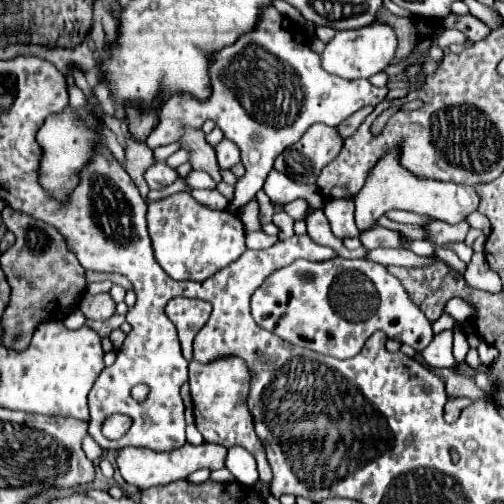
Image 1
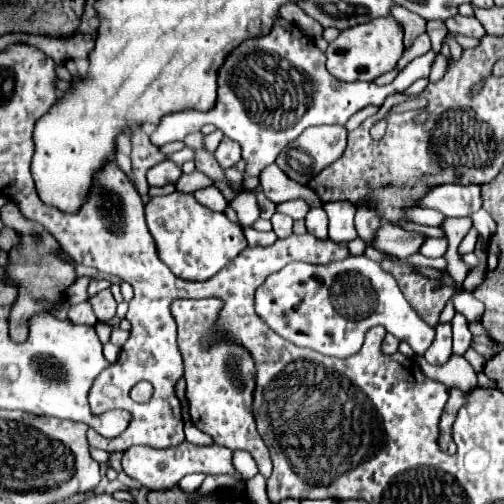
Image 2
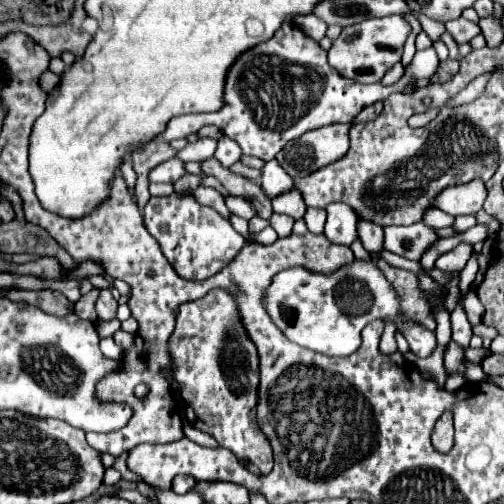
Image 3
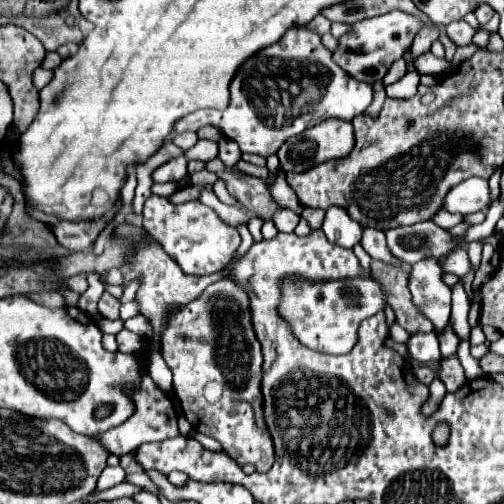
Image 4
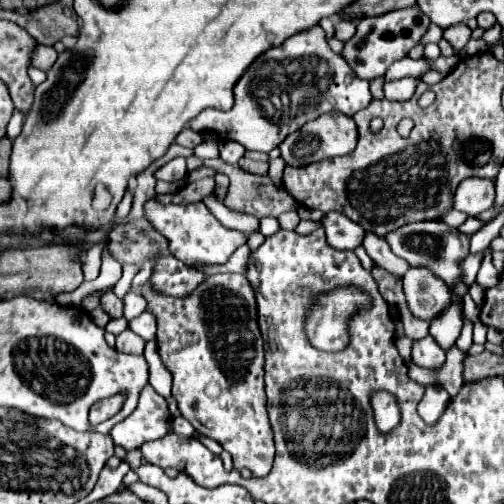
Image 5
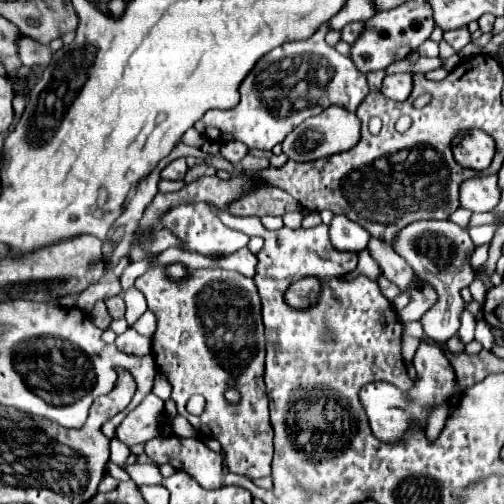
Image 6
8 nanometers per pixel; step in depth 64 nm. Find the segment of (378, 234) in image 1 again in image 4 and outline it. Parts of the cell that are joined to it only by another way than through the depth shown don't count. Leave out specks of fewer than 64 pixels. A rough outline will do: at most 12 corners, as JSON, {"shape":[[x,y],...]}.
{"shape":[[432,220],[386,232],[390,252],[408,264],[440,262],[462,238]]}

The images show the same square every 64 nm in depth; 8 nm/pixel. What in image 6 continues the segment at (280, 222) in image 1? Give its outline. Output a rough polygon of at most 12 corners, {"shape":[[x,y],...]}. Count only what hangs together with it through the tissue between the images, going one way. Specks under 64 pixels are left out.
{"shape":[[302,210],[282,216],[284,226],[300,228],[304,220]]}

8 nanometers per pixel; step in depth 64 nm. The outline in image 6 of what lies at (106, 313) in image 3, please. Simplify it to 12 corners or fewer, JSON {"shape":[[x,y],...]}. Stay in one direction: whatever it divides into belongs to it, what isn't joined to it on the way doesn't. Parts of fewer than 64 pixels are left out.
{"shape":[[122,296],[106,300],[108,312],[114,320],[124,318],[126,304]]}

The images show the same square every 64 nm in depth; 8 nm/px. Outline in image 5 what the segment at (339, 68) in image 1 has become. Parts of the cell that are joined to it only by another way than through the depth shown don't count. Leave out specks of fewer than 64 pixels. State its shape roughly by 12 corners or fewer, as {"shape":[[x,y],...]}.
{"shape":[[418,6],[362,18],[342,56],[372,80],[428,32]]}

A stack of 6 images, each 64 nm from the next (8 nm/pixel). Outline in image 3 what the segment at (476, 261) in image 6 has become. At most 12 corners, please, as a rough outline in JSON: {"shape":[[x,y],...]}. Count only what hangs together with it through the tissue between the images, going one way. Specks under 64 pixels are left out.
{"shape":[[460,244],[436,260],[444,272],[462,272],[472,254],[470,244]]}

